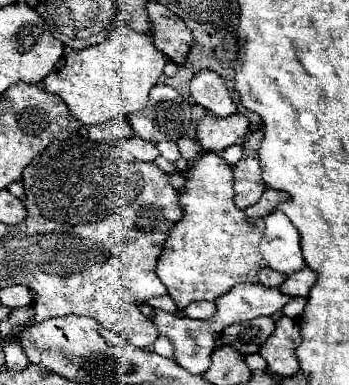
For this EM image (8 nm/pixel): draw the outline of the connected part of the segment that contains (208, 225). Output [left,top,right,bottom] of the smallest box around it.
[157,151,263,309]

